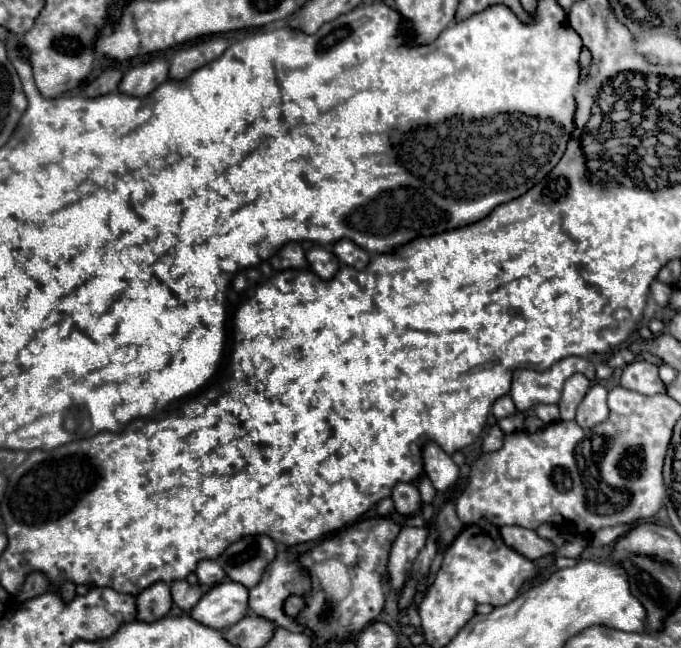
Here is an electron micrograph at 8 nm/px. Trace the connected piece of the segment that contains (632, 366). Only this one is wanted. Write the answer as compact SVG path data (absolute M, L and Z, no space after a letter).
M635 360L624 368L620 385L642 395L664 393L664 383L658 377L658 367L645 360Z

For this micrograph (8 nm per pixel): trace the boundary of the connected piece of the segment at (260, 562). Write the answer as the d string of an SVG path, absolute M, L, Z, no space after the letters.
M266 535L244 537L226 549L218 557L218 563L232 581L250 589L258 585L266 565L274 561L276 551L276 543Z

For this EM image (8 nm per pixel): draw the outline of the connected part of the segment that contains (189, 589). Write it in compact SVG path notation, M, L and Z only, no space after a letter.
M174 581L170 585L170 593L172 593L172 601L182 611L190 611L198 603L198 599L202 597L200 585L188 585L188 581Z

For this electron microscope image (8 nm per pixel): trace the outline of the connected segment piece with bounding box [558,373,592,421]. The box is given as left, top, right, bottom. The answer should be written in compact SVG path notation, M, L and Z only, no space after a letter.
M574 373L572 377L566 379L564 391L562 391L562 397L560 397L560 403L558 403L562 421L572 421L574 419L576 407L582 401L582 397L586 395L590 383L592 381L586 375L582 375L582 373Z

